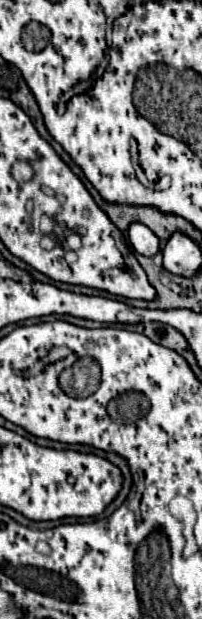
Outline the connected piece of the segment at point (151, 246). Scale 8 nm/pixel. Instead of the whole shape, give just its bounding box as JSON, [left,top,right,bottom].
[136,224,160,254]

